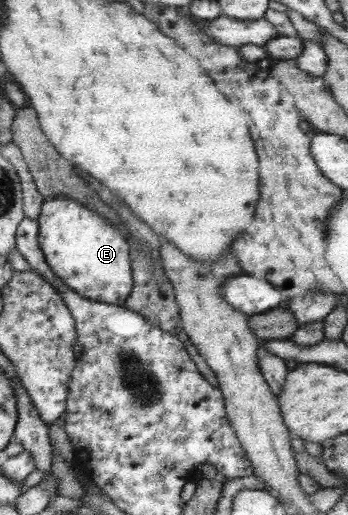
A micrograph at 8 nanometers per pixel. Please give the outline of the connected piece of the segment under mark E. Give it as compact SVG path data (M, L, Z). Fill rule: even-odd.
M63 195L45 198L39 218L40 246L52 271L84 298L124 305L133 288L132 262L124 228L85 203Z

